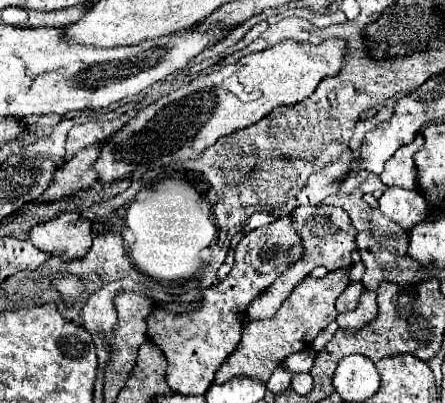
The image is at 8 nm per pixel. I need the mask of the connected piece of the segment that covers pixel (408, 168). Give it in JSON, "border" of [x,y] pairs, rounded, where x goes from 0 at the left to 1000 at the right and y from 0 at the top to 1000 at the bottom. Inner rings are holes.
{"border":[[[935,335],[926,360],[903,360],[872,400],[854,434],[863,459],[894,459],[908,469],[935,469],[935,414],[926,385],[953,360],[948,335]]]}

